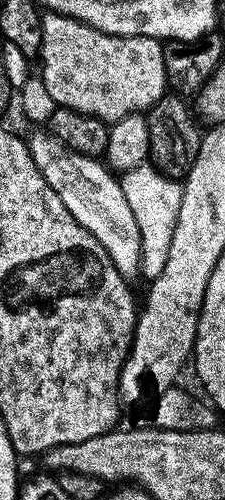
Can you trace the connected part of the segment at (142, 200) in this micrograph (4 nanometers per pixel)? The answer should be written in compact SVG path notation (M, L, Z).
M146 164L124 171L120 175L120 183L128 207L139 226L142 242L140 273L146 276L158 274L167 264L167 251L171 249L171 236L175 232L175 220L179 220L179 204L181 203L182 183L176 178L162 174L156 166Z

